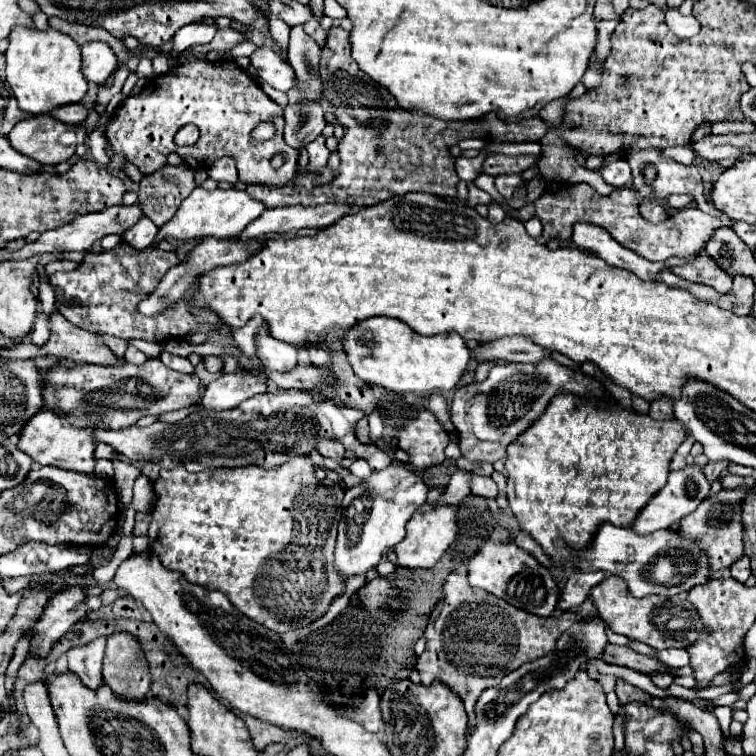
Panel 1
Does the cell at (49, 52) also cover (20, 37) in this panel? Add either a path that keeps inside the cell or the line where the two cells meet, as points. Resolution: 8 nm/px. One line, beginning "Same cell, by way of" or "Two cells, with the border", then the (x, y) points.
Same cell, by way of (48, 52), (42, 42)

